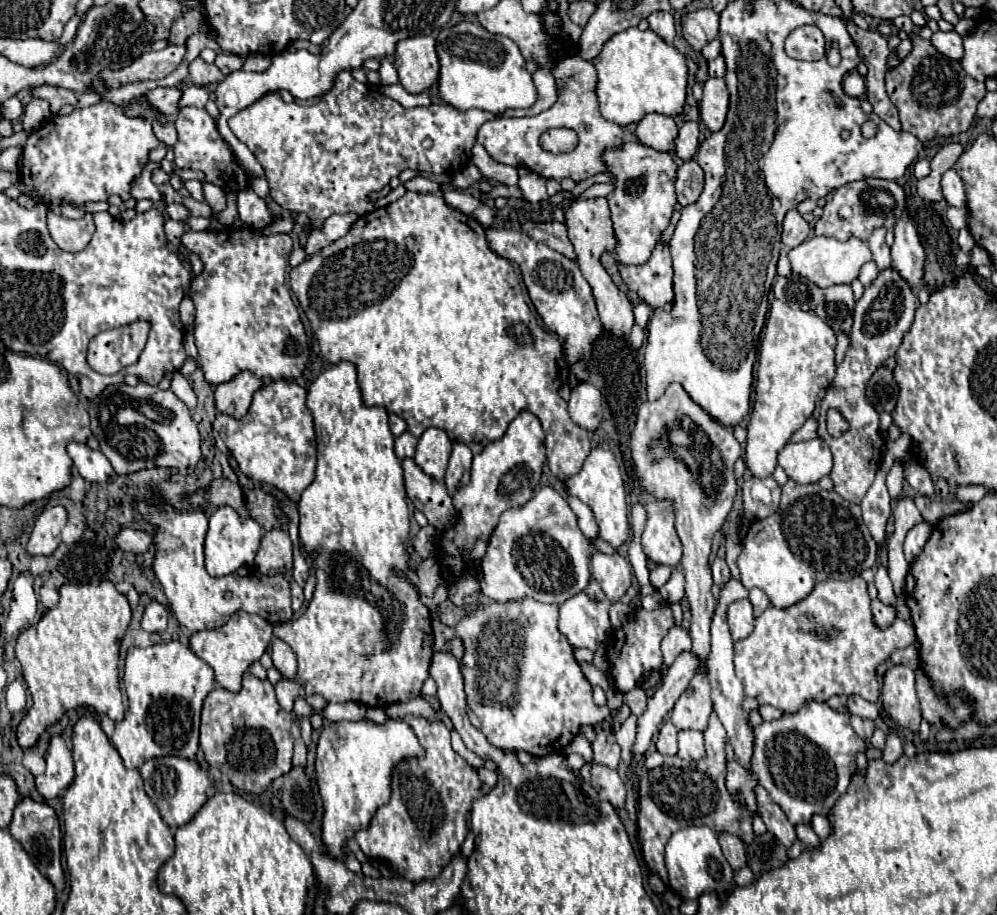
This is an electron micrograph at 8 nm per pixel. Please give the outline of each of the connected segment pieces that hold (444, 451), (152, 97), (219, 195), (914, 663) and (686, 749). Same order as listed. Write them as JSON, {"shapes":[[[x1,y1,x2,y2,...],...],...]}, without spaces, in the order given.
{"shapes":[[[427,429,419,437,417,453,413,461,435,481,443,481,447,471,447,459,451,453,451,441,441,429]],[[165,87,165,89,153,89,147,93,147,99,155,109,159,109,167,117,179,115,179,99,183,95,181,87]],[[203,183,203,189,205,189,205,201,213,209,213,213,225,211,225,193,211,183]],[[911,645,911,647,907,647,907,649,897,649,895,653,891,653,889,661,891,661,891,667,897,665,897,663,905,663,905,665,909,665,909,667,913,667,913,669,919,667,919,657,917,657,915,645]],[[679,731,679,757,685,761,697,761,705,753,703,735,699,731]]]}

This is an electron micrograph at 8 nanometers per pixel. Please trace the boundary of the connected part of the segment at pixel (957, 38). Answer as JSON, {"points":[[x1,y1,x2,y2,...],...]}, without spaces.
{"points":[[937,31,937,33,933,33,931,43,933,43,933,47,935,47,939,53,943,53,943,55,945,55,945,57,949,57,949,59,959,61,959,59,963,57,961,35,957,35,955,31,949,31,949,33]]}

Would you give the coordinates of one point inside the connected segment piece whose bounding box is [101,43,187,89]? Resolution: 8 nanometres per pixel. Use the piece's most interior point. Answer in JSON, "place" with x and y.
{"place":[156,64]}

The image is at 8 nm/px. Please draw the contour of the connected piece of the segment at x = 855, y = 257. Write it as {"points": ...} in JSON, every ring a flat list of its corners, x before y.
{"points":[[811,237,811,239,805,239,799,247,791,249,789,259,795,273,817,283,819,287,831,287,837,283,851,285,859,277,861,267,873,261,873,253,869,245,857,237,849,237,847,241,839,241,833,237]]}

